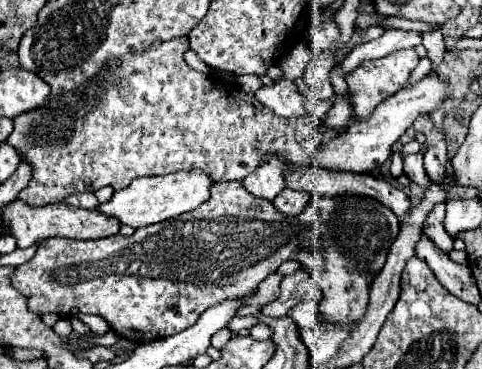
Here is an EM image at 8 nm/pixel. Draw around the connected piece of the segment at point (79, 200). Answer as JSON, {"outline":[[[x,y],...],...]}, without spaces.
{"outline":[[[84,192],[84,194],[72,194],[70,198],[64,200],[66,204],[70,206],[76,206],[76,208],[86,208],[86,210],[94,210],[98,206],[96,202],[96,196],[92,192]]]}

